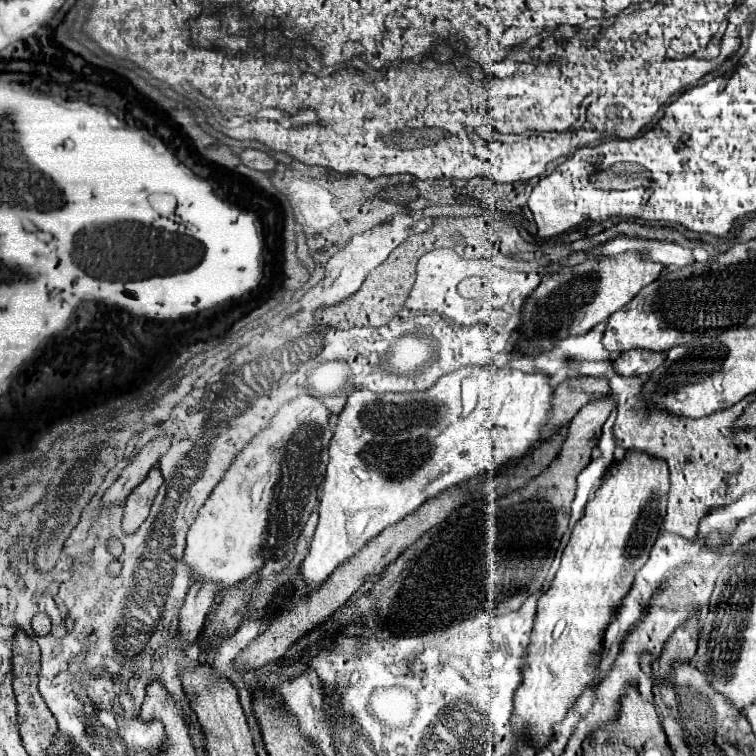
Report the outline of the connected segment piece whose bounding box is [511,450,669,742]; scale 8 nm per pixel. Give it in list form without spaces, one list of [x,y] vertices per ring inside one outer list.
[[[631,450],[625,452],[621,460],[609,466],[603,484],[591,496],[585,506],[583,518],[575,524],[571,532],[571,540],[563,550],[561,566],[551,582],[551,588],[539,598],[533,638],[523,664],[523,684],[515,692],[515,712],[513,712],[513,728],[517,734],[533,736],[537,742],[547,742],[553,734],[553,724],[561,722],[567,714],[567,708],[573,706],[577,696],[585,686],[597,680],[597,664],[603,648],[603,632],[607,624],[615,618],[613,606],[623,600],[629,592],[635,570],[639,570],[649,556],[651,544],[655,542],[665,510],[667,510],[667,492],[669,492],[669,470],[667,462],[647,452]]]

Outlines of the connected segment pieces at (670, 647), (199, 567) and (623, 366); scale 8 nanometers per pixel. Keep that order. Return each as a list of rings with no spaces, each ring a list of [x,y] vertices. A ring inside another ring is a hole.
[[[697,618],[685,622],[683,626],[679,626],[671,634],[671,638],[663,646],[663,652],[661,652],[661,658],[659,658],[659,676],[667,676],[667,672],[671,670],[671,660],[693,658],[693,654],[697,650],[697,634],[699,634]]]
[[[301,394],[285,402],[271,422],[233,458],[223,480],[213,488],[187,532],[183,560],[191,568],[193,578],[213,580],[219,586],[231,588],[259,572],[267,560],[277,560],[285,550],[295,546],[311,510],[317,504],[317,486],[321,486],[329,462],[327,448],[333,438],[329,416],[327,406],[319,398]]]
[[[629,350],[615,360],[615,370],[623,376],[645,376],[657,370],[667,358],[667,352],[649,352],[649,350]]]

